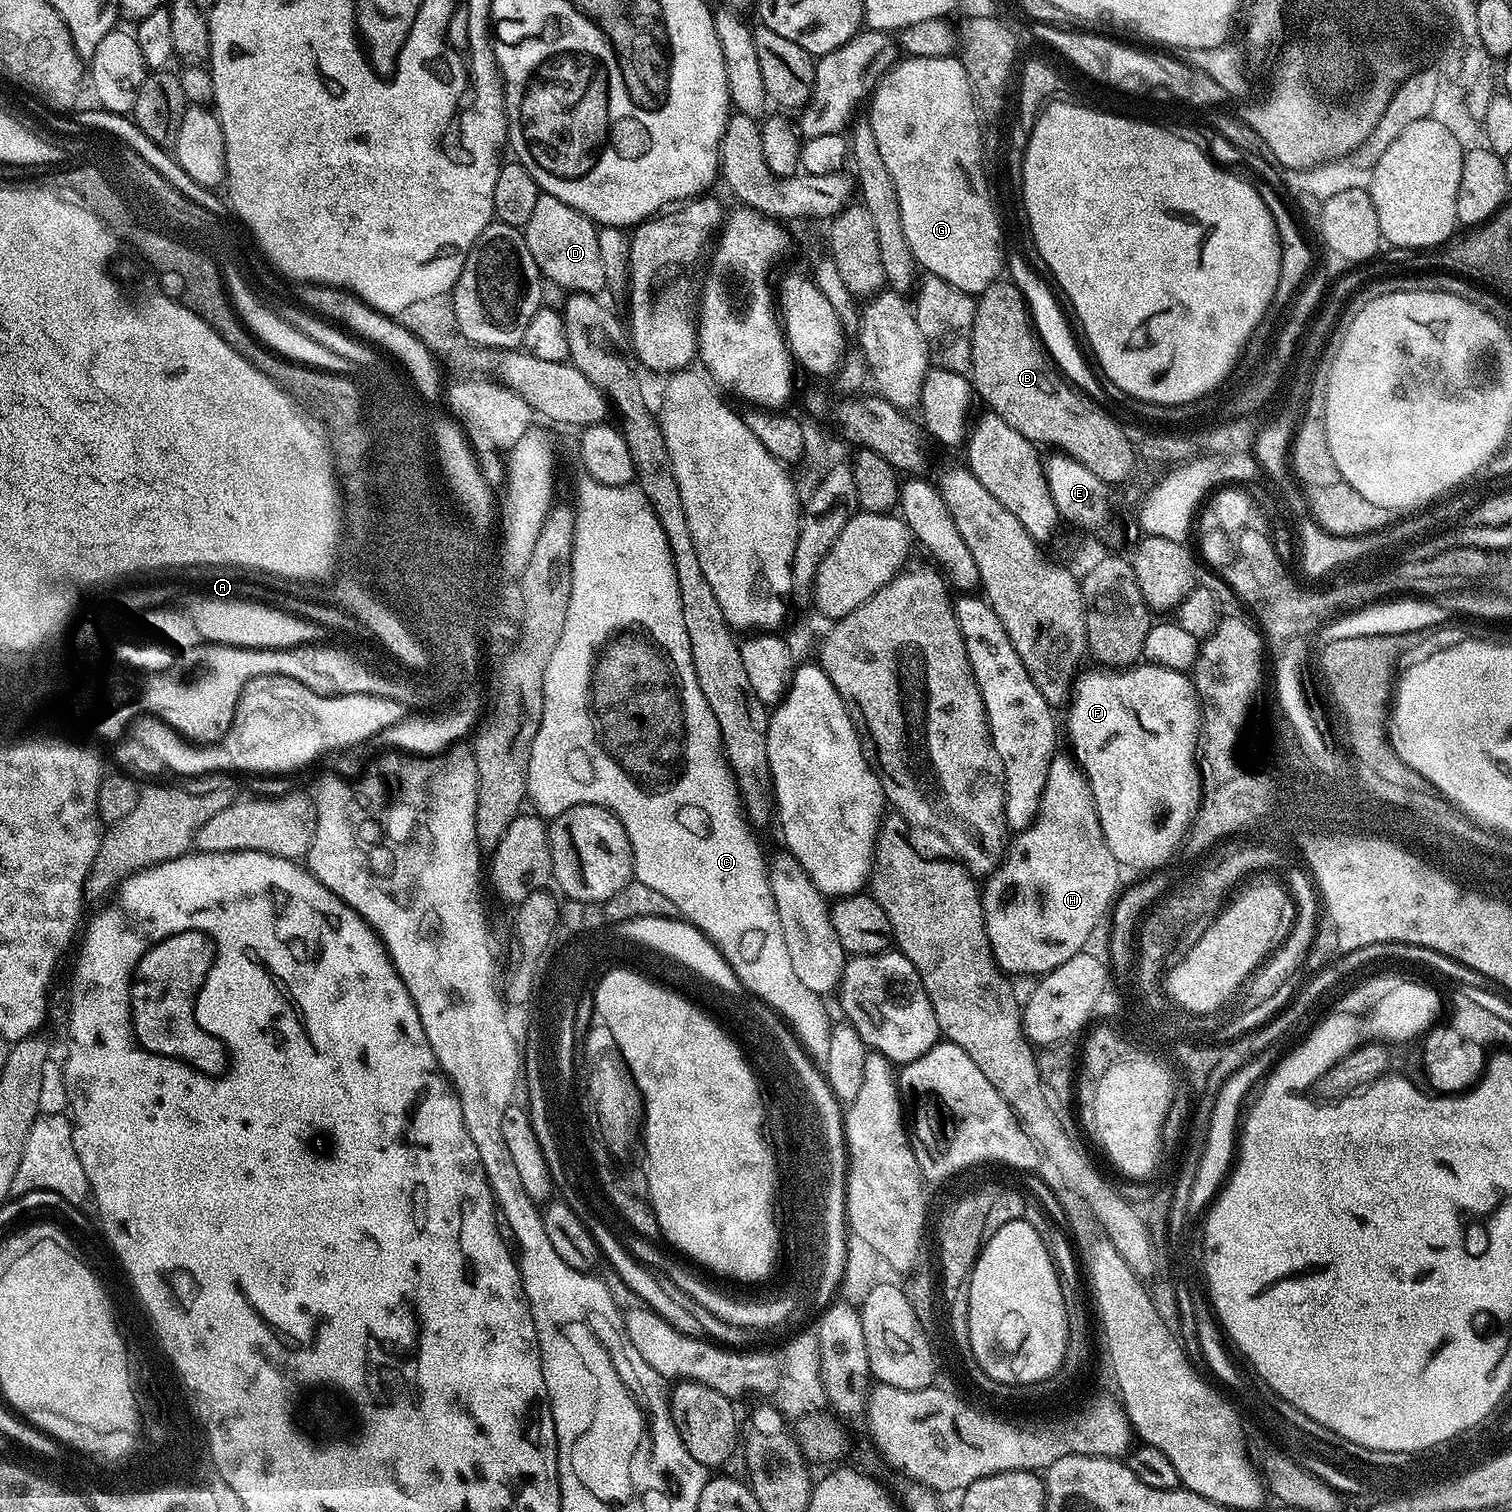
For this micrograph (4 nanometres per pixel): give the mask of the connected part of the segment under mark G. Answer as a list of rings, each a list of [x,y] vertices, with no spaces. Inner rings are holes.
[[[955,55],[939,56],[938,58],[908,56],[901,59],[880,79],[880,83],[877,84],[875,92],[870,97],[871,104],[872,109],[866,113],[866,119],[874,130],[874,139],[878,141],[878,151],[882,154],[882,162],[886,162],[886,170],[890,170],[890,178],[894,178],[894,186],[898,190],[898,206],[902,210],[902,230],[906,234],[906,242],[910,242],[910,250],[914,254],[917,265],[927,275],[942,278],[946,282],[950,282],[950,286],[958,286],[958,290],[963,292],[973,294],[985,292],[991,284],[996,283],[1005,267],[1006,249],[1004,250],[1000,245],[1000,220],[996,217],[996,208],[992,205],[994,196],[988,187],[985,176],[986,152],[982,147],[982,136],[980,140],[982,120],[976,111],[976,100],[972,96],[970,78],[966,74],[964,64]]]

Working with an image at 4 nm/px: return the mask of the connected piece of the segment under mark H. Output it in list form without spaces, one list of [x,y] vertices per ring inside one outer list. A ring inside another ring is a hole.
[[[1064,750],[1057,751],[1050,762],[1050,774],[1046,774],[1046,790],[1042,792],[1042,802],[1040,810],[1032,821],[1031,826],[1025,832],[1019,833],[1009,843],[1006,849],[1006,855],[999,868],[987,877],[986,883],[982,888],[982,899],[984,901],[984,925],[986,926],[986,934],[990,942],[990,950],[996,959],[996,965],[1006,974],[1016,976],[1028,976],[1031,972],[1035,974],[1043,974],[1052,972],[1058,966],[1062,966],[1062,962],[1066,962],[1070,958],[1074,958],[1083,950],[1084,936],[1092,927],[1093,920],[1099,915],[1101,908],[1104,908],[1106,899],[1113,899],[1118,892],[1119,882],[1115,879],[1115,873],[1120,869],[1120,865],[1114,858],[1114,854],[1110,854],[1110,846],[1106,846],[1106,838],[1102,834],[1102,826],[1100,819],[1096,813],[1096,803],[1092,797],[1092,791],[1088,785],[1088,779],[1084,777],[1084,770],[1080,767],[1075,755],[1064,753]]]

